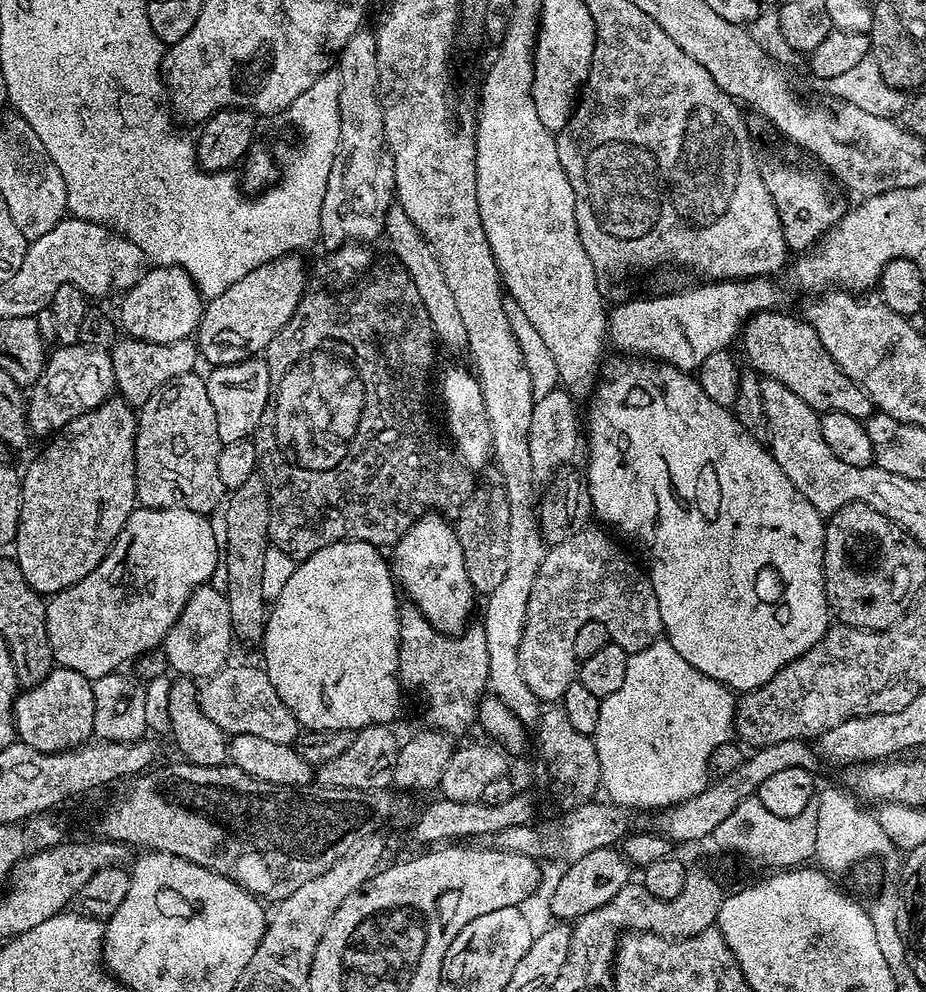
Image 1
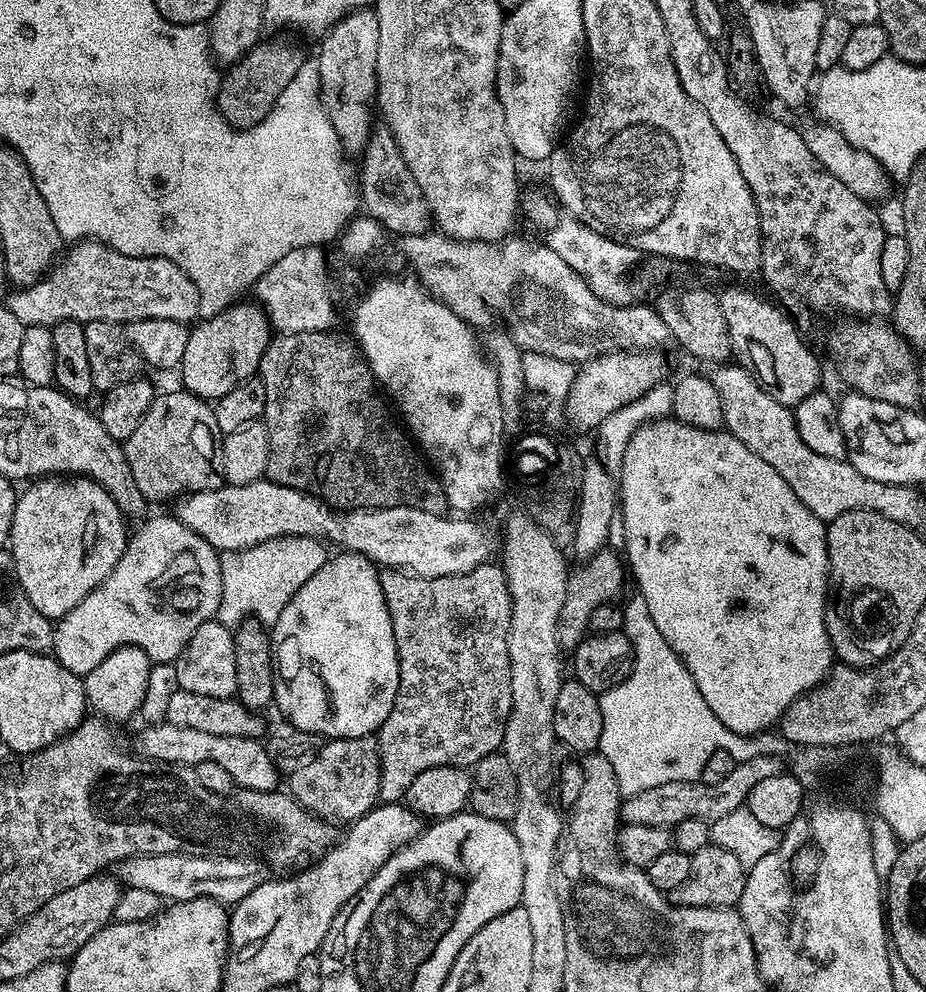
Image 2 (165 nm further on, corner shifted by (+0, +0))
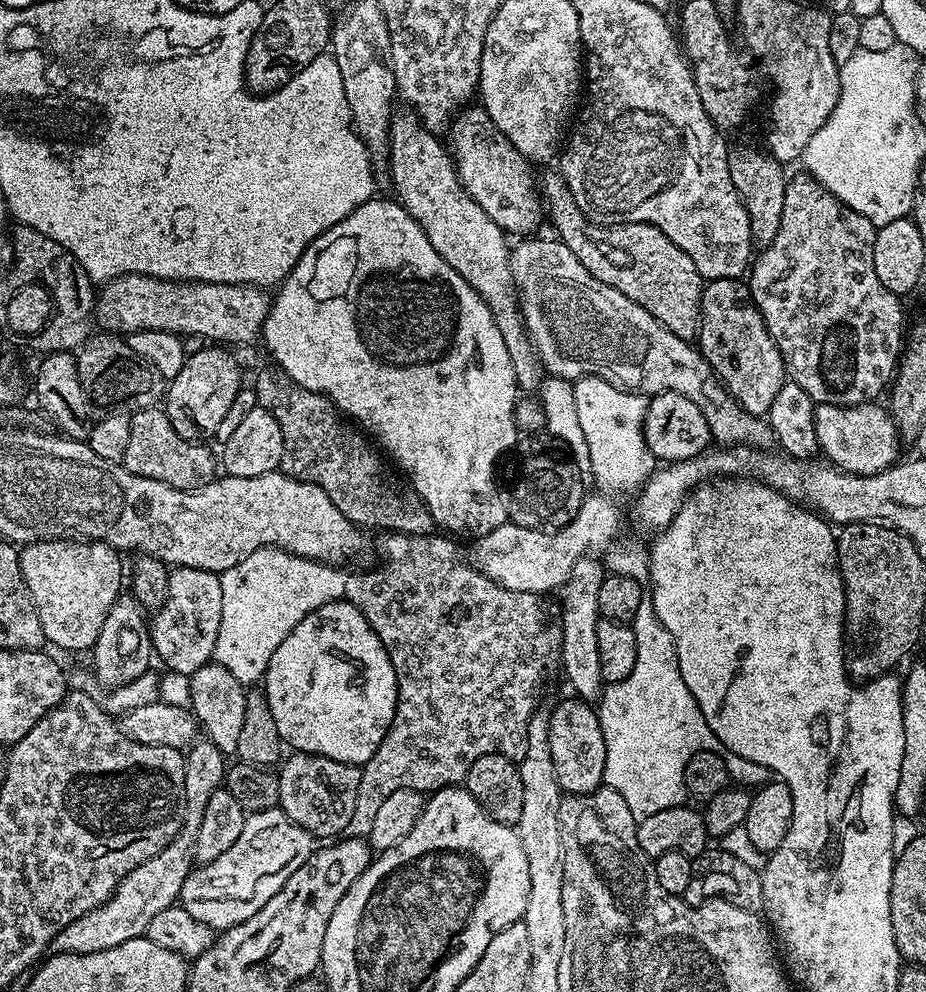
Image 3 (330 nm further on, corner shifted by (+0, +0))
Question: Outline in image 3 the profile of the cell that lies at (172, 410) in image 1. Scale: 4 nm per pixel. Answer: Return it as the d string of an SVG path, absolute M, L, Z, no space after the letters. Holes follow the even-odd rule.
M159 407L147 408L131 413L130 442L122 461L126 471L138 474L142 478L157 480L183 492L194 492L205 488L209 482L217 479L218 460L207 448L207 443L187 440L174 430L167 411Z

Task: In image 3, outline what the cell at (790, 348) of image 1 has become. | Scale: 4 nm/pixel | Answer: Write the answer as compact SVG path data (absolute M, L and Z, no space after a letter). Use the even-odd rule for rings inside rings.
M743 279L710 280L705 283L704 293L700 299L698 347L708 365L712 367L712 371L720 379L720 383L727 388L728 394L750 414L761 418L767 417L778 390L782 390L782 386L786 383L784 359L774 338L770 338L766 322L752 301L752 291L748 289Z

